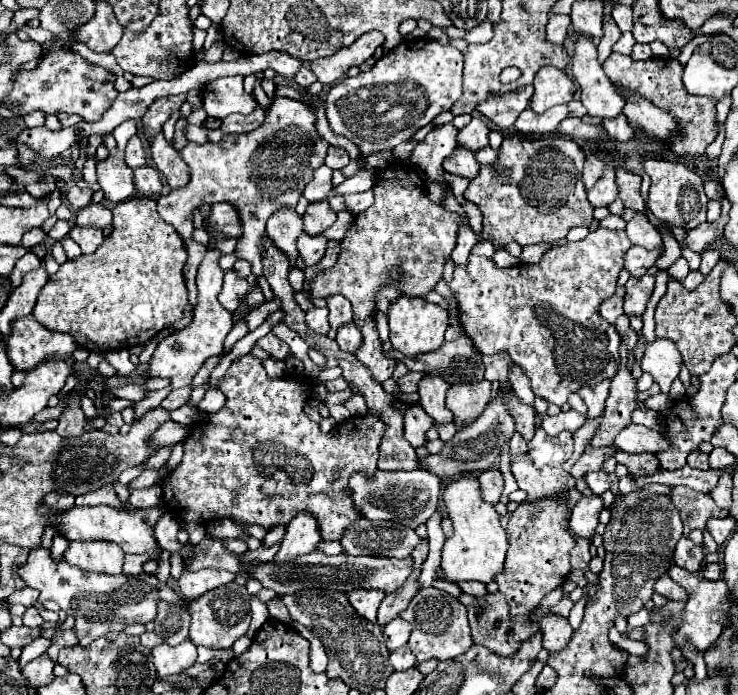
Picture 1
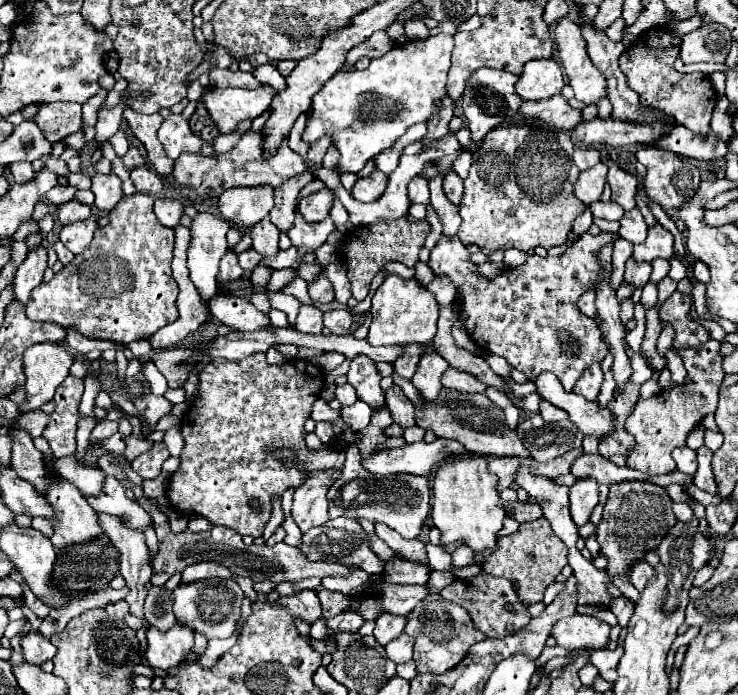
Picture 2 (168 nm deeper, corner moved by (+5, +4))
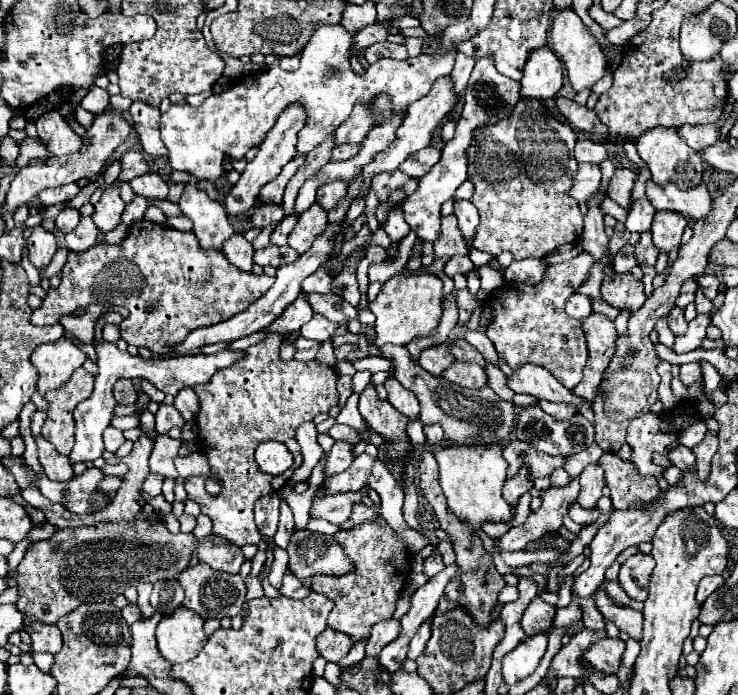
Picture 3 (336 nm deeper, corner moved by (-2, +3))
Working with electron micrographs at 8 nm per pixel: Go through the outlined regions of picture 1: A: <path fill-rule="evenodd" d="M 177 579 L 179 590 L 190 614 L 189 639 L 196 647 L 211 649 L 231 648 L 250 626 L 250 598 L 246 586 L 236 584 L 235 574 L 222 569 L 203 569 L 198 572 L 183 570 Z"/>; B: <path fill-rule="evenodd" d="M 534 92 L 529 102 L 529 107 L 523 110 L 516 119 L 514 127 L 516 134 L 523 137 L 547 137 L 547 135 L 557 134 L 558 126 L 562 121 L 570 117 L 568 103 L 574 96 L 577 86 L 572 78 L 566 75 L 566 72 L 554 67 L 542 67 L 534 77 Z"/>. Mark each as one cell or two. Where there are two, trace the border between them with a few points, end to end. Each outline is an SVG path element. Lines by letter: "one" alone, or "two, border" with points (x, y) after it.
A: two, border (233, 581), (217, 585), (199, 596), (189, 598), (186, 601)
B: two, border (567, 105), (563, 103), (557, 104), (540, 112), (529, 108)

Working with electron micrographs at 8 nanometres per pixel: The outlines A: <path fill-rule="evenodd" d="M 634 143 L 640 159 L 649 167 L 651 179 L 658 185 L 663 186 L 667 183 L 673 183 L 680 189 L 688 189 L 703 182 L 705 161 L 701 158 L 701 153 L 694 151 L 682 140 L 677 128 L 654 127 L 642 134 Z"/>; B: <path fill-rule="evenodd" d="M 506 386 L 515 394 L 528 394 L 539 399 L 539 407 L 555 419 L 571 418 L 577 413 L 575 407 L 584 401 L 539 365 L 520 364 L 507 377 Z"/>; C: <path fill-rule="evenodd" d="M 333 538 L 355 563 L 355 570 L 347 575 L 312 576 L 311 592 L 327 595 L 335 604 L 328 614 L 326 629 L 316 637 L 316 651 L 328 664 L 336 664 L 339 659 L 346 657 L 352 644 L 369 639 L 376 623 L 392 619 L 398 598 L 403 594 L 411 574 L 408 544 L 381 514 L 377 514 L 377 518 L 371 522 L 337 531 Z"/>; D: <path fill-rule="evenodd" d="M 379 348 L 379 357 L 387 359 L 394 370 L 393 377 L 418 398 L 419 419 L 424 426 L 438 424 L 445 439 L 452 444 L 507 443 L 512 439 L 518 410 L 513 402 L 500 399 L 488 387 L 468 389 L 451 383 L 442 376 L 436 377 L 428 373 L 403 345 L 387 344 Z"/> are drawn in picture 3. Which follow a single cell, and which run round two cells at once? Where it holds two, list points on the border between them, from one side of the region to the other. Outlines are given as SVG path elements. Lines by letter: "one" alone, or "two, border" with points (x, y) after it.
A: one
B: two, border (539, 399), (568, 402), (574, 408)
C: two, border (327, 626), (345, 633), (353, 643)
D: one

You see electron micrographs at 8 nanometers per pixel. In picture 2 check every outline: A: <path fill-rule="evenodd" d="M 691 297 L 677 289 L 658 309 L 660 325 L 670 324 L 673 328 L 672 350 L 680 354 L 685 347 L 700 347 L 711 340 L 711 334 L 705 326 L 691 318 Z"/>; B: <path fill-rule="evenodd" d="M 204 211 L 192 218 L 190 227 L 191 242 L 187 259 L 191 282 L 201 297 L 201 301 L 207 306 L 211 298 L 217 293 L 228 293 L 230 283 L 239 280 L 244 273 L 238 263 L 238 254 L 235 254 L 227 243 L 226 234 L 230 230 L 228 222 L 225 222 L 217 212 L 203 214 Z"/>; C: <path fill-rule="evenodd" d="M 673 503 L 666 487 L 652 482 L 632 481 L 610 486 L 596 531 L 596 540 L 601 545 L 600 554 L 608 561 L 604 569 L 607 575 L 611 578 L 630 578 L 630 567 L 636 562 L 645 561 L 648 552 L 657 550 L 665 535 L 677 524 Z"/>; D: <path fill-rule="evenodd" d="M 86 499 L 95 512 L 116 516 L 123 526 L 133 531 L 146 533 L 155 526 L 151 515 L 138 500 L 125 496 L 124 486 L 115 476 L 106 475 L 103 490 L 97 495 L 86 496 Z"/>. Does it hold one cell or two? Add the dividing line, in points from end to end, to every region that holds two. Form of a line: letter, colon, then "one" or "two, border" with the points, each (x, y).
A: one
B: two, border (230, 249), (219, 261), (219, 269), (215, 278), (218, 292)
C: one
D: one

